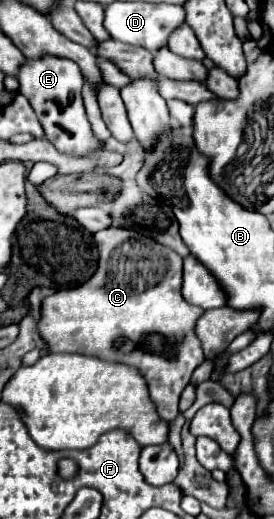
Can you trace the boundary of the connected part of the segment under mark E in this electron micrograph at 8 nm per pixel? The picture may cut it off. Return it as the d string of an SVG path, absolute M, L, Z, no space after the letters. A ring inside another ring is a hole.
M41 56L37 60L25 60L19 68L21 78L21 94L35 108L43 128L45 138L55 144L55 148L65 154L85 154L87 150L97 150L99 140L91 134L91 126L81 100L83 76L79 66L73 60L57 58L57 56Z

